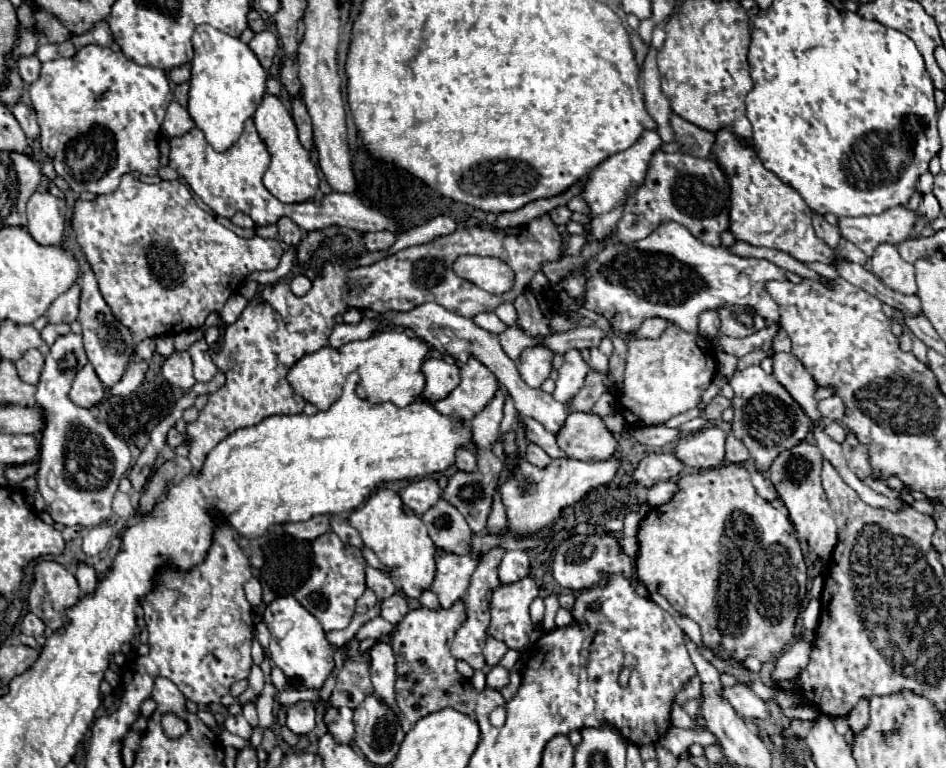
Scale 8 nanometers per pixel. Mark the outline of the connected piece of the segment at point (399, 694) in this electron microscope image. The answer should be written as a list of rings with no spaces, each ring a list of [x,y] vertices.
[[[456,602],[450,610],[440,610],[440,612],[432,612],[428,608],[418,608],[418,610],[410,610],[404,620],[394,628],[392,634],[392,650],[396,656],[396,700],[398,706],[404,714],[404,718],[408,722],[418,722],[420,718],[424,718],[426,714],[438,712],[442,708],[454,708],[460,710],[468,716],[474,714],[476,708],[476,692],[472,688],[472,684],[468,684],[470,680],[462,678],[456,670],[456,658],[450,654],[450,640],[454,638],[456,630],[460,628],[462,620],[464,620],[464,602]]]

